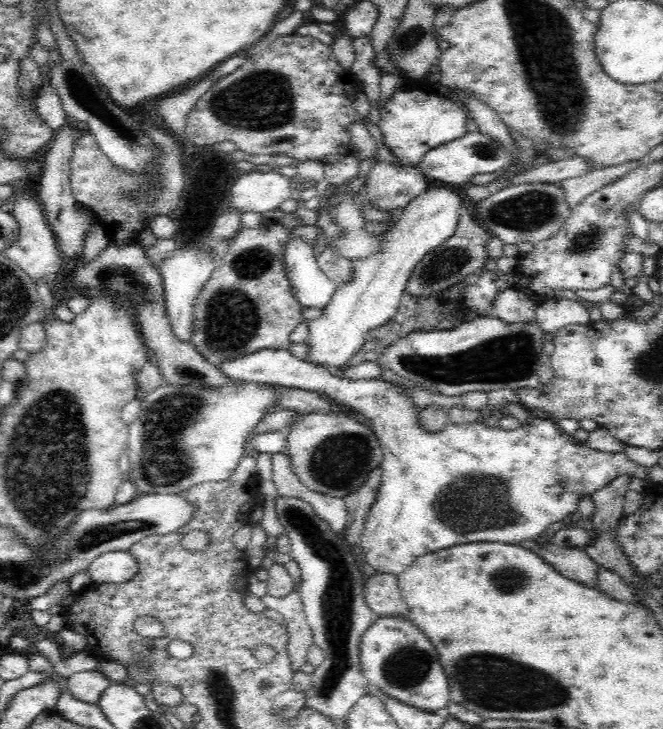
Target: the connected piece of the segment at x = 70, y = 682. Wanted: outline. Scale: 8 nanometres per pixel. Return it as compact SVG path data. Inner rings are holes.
M83 671L72 674L66 680L67 688L77 700L87 704L98 704L100 696L114 684L108 677L97 671Z

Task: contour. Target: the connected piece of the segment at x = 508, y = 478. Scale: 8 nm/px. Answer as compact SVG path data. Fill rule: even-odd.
M260 349L255 353L222 361L217 369L233 380L258 384L312 390L332 402L350 409L366 420L374 430L384 451L378 468L382 469L381 483L362 532L361 555L377 572L400 576L423 554L436 552L460 543L469 542L522 542L544 539L544 530L554 522L570 520L581 497L592 496L620 474L645 481L646 467L632 462L625 452L608 453L583 446L582 441L567 436L554 419L534 418L530 425L515 430L488 428L481 422L452 425L436 433L428 433L419 422L419 412L396 383L381 378L352 380L332 375L326 367L310 364L294 357L284 349Z

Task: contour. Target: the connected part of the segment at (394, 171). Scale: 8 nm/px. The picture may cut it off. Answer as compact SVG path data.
M386 163L367 166L366 197L379 211L405 209L412 200L430 189L430 180L416 166L394 168Z

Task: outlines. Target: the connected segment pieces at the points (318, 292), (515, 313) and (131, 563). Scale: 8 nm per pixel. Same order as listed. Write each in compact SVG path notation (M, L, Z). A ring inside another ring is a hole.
M288 240L285 269L294 299L302 308L324 308L334 298L336 284L320 269L314 249L306 240Z
M509 287L499 292L494 300L494 306L489 316L499 318L508 324L530 324L534 322L537 303L522 291Z
M126 550L102 554L87 568L92 582L113 582L114 584L128 582L137 570L136 559Z

